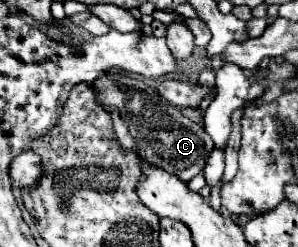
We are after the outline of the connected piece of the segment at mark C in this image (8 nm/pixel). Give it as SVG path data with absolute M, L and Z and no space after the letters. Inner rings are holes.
M106 74L104 78L98 78L94 86L100 86L100 104L116 106L122 112L130 134L140 146L140 154L144 154L144 158L148 158L154 166L176 174L180 180L190 180L204 170L210 152L216 148L212 138L208 138L202 124L186 118L182 110L160 98L152 82L126 74Z

